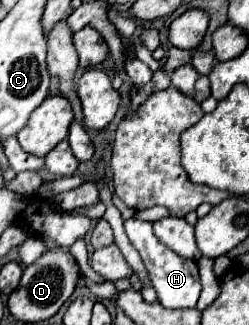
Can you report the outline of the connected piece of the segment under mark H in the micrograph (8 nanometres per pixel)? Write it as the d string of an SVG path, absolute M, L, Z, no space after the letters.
M132 217L124 223L124 227L126 227L126 235L128 235L130 243L136 247L136 251L140 253L140 257L148 269L152 287L156 289L160 303L168 309L196 307L196 301L200 297L200 275L198 275L196 261L180 257L172 249L168 249L164 243L160 243L160 239L156 239L156 235L152 231L152 221L142 221L142 219Z

